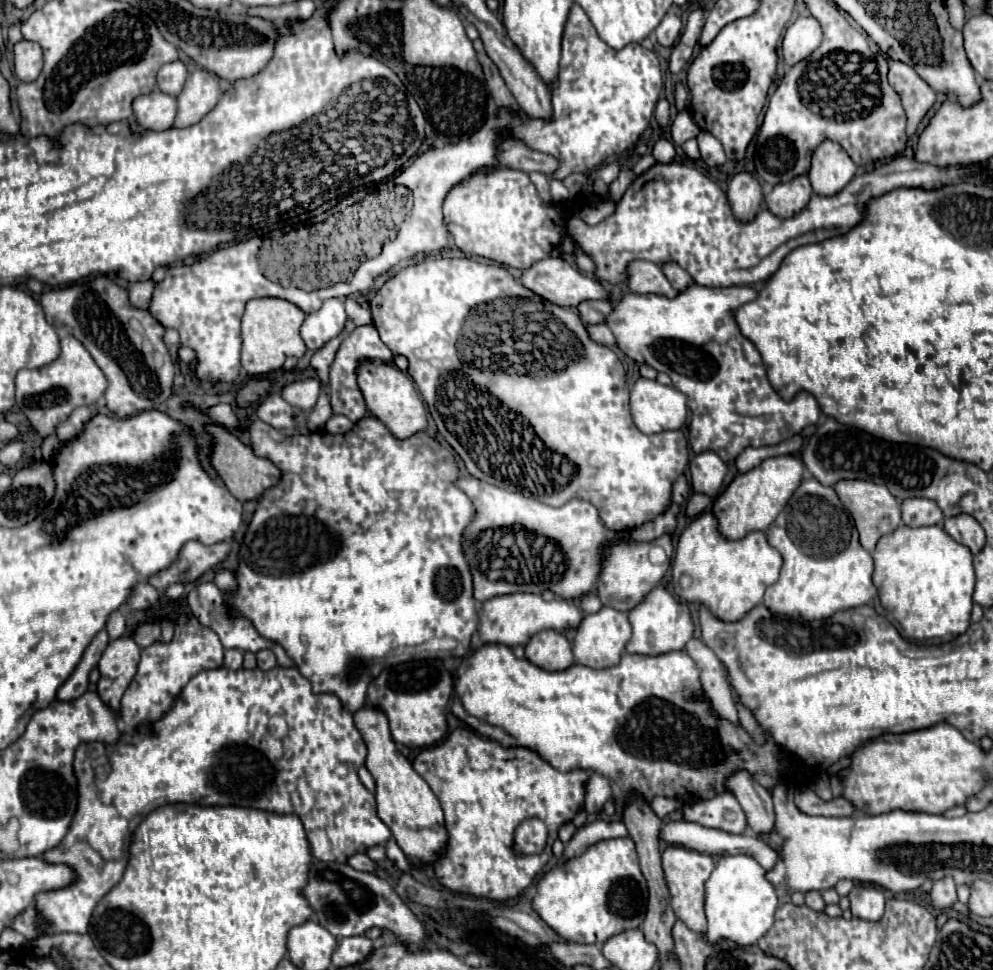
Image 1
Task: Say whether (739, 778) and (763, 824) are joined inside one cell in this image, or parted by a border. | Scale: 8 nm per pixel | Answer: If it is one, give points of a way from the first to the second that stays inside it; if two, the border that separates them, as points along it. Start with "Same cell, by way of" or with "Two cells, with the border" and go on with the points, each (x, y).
Same cell, by way of (761, 812)

